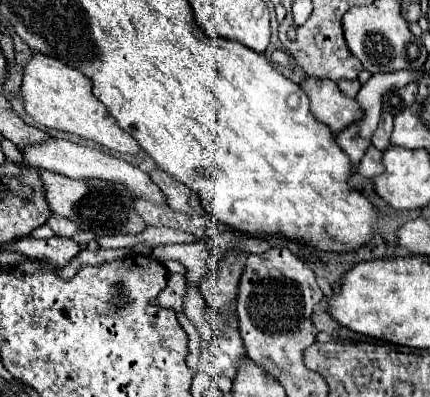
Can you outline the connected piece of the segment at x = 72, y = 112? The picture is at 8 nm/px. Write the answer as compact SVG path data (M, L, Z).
M34 54L30 58L30 62L24 68L22 96L26 112L46 128L76 134L80 138L92 140L108 150L116 150L122 154L136 154L140 150L140 144L118 126L114 116L108 114L106 106L92 94L92 80L76 68L70 68L50 56Z

